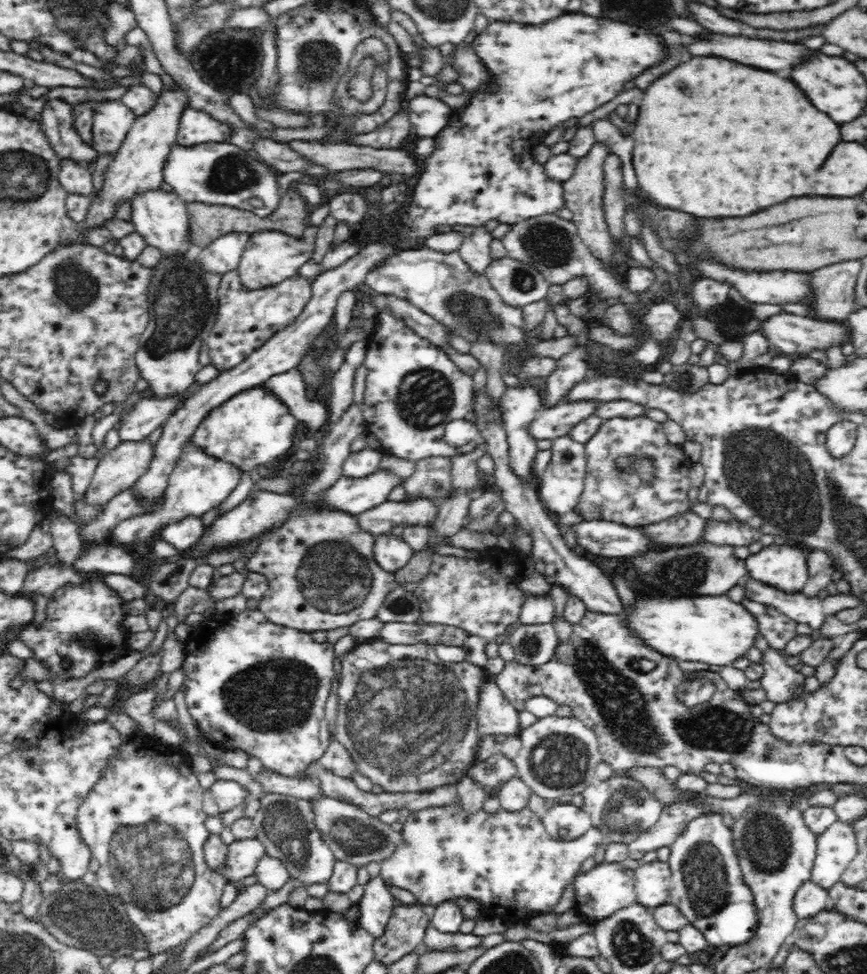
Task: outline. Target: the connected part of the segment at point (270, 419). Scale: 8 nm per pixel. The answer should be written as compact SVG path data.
M261 386L244 389L231 396L226 402L211 409L204 420L195 428L190 443L207 455L221 461L232 462L240 470L248 472L266 460L274 460L274 456L282 456L287 448L292 450L294 444L294 428L297 427L290 409L284 406L272 392Z

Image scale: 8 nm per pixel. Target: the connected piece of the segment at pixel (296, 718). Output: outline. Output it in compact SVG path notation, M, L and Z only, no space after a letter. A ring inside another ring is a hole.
M247 609L232 616L211 617L188 636L184 642L184 660L181 666L186 677L180 689L184 692L186 707L188 707L193 720L197 722L197 728L202 736L206 736L208 740L212 740L216 744L216 748L224 748L224 750L239 748L244 750L249 757L256 756L262 762L264 768L268 770L291 779L306 779L309 778L309 775L306 773L308 766L314 760L319 760L330 742L329 728L326 725L325 704L330 696L330 684L332 684L332 679L334 678L332 662L334 662L335 656L334 645L328 641L318 644L318 642L312 639L310 633L302 632L296 628L288 628L285 625L273 624L272 621L266 619L266 615L259 609Z

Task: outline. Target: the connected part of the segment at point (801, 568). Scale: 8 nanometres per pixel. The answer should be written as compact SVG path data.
M771 544L746 558L746 569L753 580L787 594L803 592L808 577L807 557L804 548L789 544Z

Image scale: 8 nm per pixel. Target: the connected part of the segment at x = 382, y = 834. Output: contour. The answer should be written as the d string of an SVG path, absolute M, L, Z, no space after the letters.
M324 796L312 801L314 823L320 829L323 840L331 849L336 861L353 862L358 866L369 862L380 862L392 856L394 850L404 842L398 826L384 824L379 817L369 815L353 804Z

